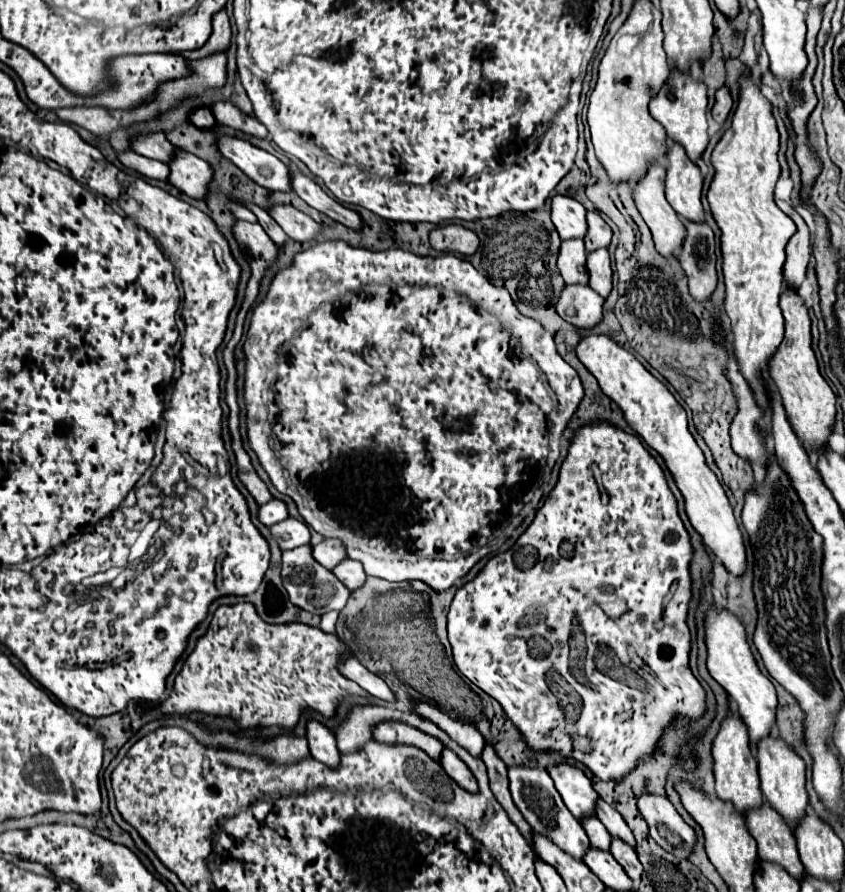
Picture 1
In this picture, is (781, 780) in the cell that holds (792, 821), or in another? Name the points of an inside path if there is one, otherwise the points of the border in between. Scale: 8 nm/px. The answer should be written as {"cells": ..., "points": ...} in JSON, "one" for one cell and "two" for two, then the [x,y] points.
{"cells":"one","points":[[788,801]]}

